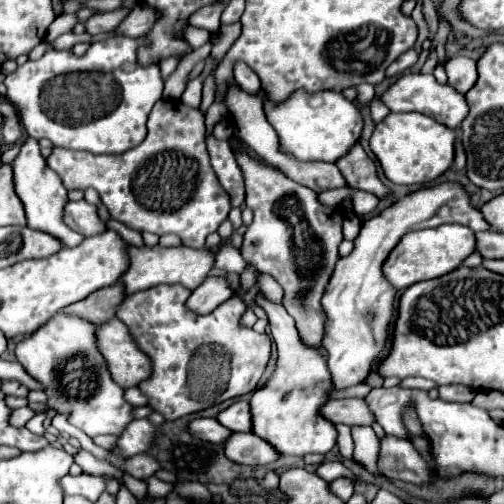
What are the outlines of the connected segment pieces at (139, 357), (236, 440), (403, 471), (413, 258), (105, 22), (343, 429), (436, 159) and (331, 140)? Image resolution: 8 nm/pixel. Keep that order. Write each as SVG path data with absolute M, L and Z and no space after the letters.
M117 318L100 325L96 330L96 346L118 386L136 386L150 374L150 360L136 348L127 326Z
M232 432L222 446L226 458L238 464L264 466L278 458L274 448L270 448L270 444L266 444L262 438L254 436L252 432Z
M382 436L378 470L390 480L404 480L414 484L426 484L432 476L428 464L418 456L418 450L406 438Z
M446 224L430 230L414 230L402 236L402 240L394 246L390 256L386 258L382 272L384 278L396 288L406 290L410 284L438 278L462 264L466 256L474 252L474 232L466 226L458 224Z
M114 10L114 12L94 14L84 24L86 26L86 32L90 36L98 36L98 34L104 34L104 32L112 32L126 14L128 14L128 10Z
M334 426L336 432L338 432L338 448L340 448L340 454L344 458L352 458L352 452L354 452L354 444L352 444L352 436L350 436L350 428L348 426Z
M418 112L388 114L380 124L376 124L370 138L370 148L380 160L386 178L394 184L424 184L446 172L454 160L454 130Z
M294 90L286 100L272 102L266 92L256 92L256 96L264 102L264 112L270 124L274 126L278 140L280 140L280 152L286 152L288 156L308 162L334 162L340 156L346 154L346 150L360 138L362 132L362 116L354 102L348 102L340 92L304 92Z

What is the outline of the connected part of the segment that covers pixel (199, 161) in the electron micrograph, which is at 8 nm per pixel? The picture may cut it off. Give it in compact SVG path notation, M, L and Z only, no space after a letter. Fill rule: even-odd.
M158 100L148 116L148 134L144 142L122 152L122 154L102 154L96 156L92 152L78 152L66 148L54 148L48 166L60 176L66 190L88 190L94 188L108 208L110 216L132 230L144 230L158 236L176 234L180 236L184 246L204 248L204 238L228 218L230 212L230 196L220 186L206 150L206 134L204 134L204 116L200 110L184 106L180 100Z

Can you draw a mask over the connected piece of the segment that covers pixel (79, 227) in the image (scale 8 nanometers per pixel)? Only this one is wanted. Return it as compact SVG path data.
M70 200L64 206L62 220L68 228L72 228L74 232L78 232L82 236L94 236L94 234L104 232L104 224L98 218L96 206L88 204L86 200L78 200L78 202Z

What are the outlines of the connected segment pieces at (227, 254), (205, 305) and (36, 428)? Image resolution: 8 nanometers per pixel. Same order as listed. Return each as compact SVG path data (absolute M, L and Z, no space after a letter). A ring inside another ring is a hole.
M228 244L216 254L216 262L214 262L214 268L218 270L224 270L224 272L234 272L234 274L242 274L248 266L246 262L242 260L242 254L240 250L234 250L230 248Z
M206 278L196 290L192 290L186 306L196 314L212 312L222 300L230 298L232 288L228 286L226 278Z
M45 413L35 414L26 424L26 428L34 434L44 434L43 421L46 418Z

